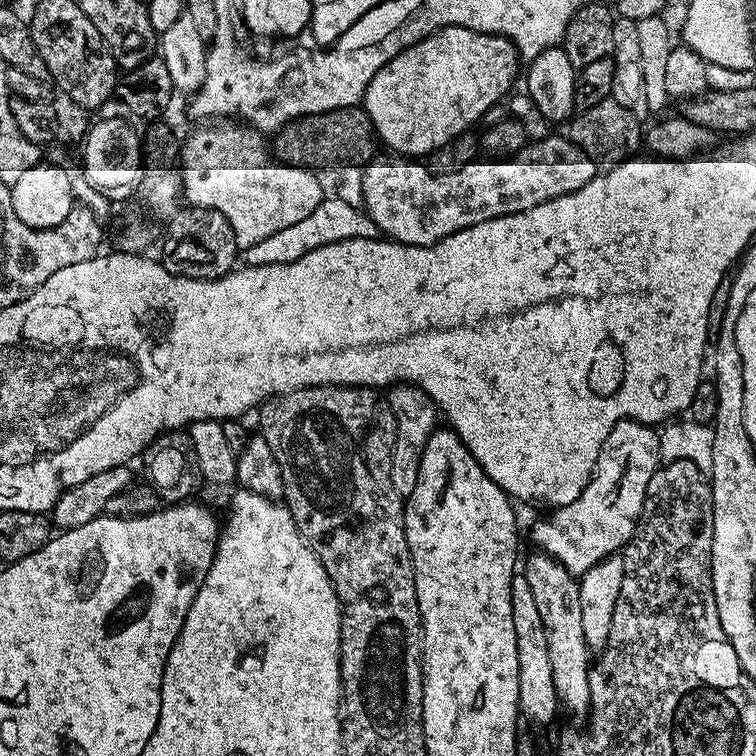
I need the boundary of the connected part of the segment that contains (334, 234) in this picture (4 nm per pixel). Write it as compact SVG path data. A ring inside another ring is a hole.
M328 196L309 215L294 226L286 227L270 238L256 243L254 247L245 249L245 260L251 267L268 264L292 263L298 257L304 257L310 250L330 245L336 241L348 241L351 237L370 237L375 239L379 235L377 227L374 226L366 212L359 207L350 205L337 196Z

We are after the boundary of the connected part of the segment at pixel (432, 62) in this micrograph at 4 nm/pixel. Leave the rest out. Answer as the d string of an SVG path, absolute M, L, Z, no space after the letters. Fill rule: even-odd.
M450 26L431 32L414 46L390 58L390 62L386 62L386 66L382 66L378 74L374 74L370 86L364 91L362 107L368 113L372 128L383 147L385 144L386 147L393 148L396 151L393 153L404 158L428 158L455 136L479 125L486 110L503 101L513 91L516 64L518 65L516 47L504 36Z

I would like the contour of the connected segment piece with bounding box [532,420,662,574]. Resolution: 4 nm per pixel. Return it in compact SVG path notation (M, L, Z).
M619 420L606 434L606 442L602 442L602 450L594 462L592 476L578 499L561 508L552 508L545 520L540 520L533 526L532 540L536 543L535 547L552 556L573 574L589 572L599 560L607 559L617 550L623 549L632 539L636 521L642 514L646 486L661 464L659 431L653 425L637 420Z

